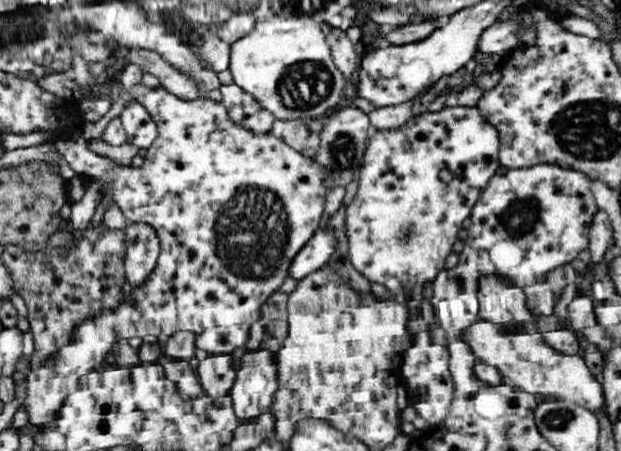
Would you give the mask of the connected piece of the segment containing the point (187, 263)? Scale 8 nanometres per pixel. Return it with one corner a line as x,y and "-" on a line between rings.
139,83
127,89
127,98
137,100
151,115
157,124
158,136
154,139
153,145
147,148
144,155
143,164
139,167
126,167
117,163
114,159
106,155
100,155
87,149
86,139
81,136
69,136
63,133
61,140
54,143
54,147
58,153
64,157
69,167
74,171
74,175
79,177
87,186
91,182
95,182
99,186
99,197
97,197
97,205
103,203
103,208
107,209
111,204
117,204
119,209
126,215
128,221
144,221
156,229
158,238
160,239
160,253
157,266
149,273
149,277
145,279
145,283
141,287
134,287
130,295
127,293
121,303
113,309
101,309
97,315
81,319
73,331
71,331
71,343
59,347
53,355
47,357
47,361
43,361
43,365
39,369
30,370
26,375
27,379
27,397
24,406
28,411
28,420
33,425
43,427
43,423
49,423
55,419
55,411
61,409
63,399
70,393
73,393
79,385
79,380
87,372
93,370
97,365
104,362
104,359
116,349
117,343
122,339
131,339
131,337
145,337
145,335
163,335
172,336
177,331
192,331
201,340
197,341
196,347
203,349
209,354
229,353
231,354
237,347
245,345
249,339
251,326
261,317
262,305
274,294
277,288
287,279
287,269
290,268
296,255
301,248
313,237
315,230
319,227
321,221
321,213
323,213
323,202
327,195
327,188
323,186
323,166
317,166
313,158
304,156
295,148
287,145
285,142
275,137
271,131
262,134
244,129
241,125
236,125
230,121
227,108
223,102
211,101
209,97
195,98
187,101
177,97
174,93
169,93
165,88
159,86
142,87

